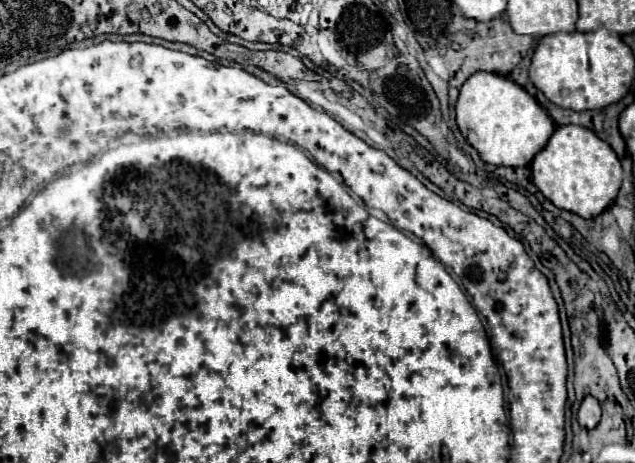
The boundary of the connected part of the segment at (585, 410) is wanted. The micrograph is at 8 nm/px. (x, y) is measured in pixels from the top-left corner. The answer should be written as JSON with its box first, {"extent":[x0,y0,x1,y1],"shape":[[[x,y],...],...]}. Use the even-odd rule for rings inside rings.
{"extent":[578,395,600,429],"shape":[[[592,395],[584,397],[584,401],[578,409],[578,421],[586,429],[592,429],[592,427],[598,425],[598,421],[600,421],[600,403]]]}

